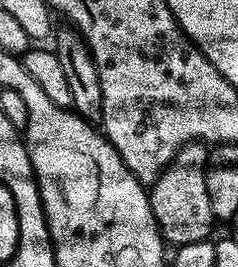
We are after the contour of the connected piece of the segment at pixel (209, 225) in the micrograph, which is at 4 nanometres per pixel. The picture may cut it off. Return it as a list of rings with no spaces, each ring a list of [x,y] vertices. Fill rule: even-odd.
[[[189,141],[175,155],[175,159],[169,161],[169,165],[159,175],[159,179],[152,182],[148,190],[151,211],[157,220],[157,226],[161,232],[161,240],[166,246],[176,247],[187,243],[199,243],[210,240],[215,218],[211,211],[211,202],[207,199],[207,179],[205,178],[205,168],[209,166],[209,155],[211,149],[206,142]]]

